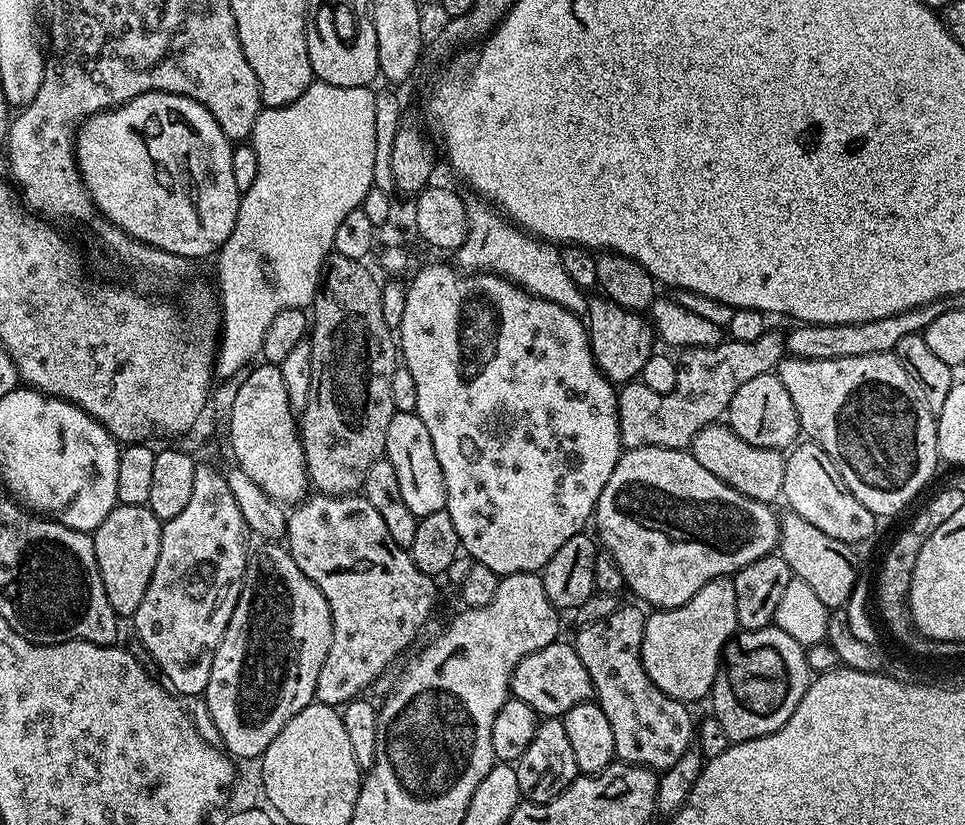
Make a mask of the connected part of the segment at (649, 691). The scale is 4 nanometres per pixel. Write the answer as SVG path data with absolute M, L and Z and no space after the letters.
M621 606L610 618L602 618L602 622L585 624L579 629L574 647L582 666L586 666L586 674L592 679L592 690L595 703L599 704L602 714L606 714L610 722L610 731L614 733L614 750L616 760L625 764L637 764L643 768L651 768L659 774L665 772L686 750L694 744L694 720L688 713L687 703L670 698L650 682L646 670L642 666L642 638L644 637L645 613L636 608Z

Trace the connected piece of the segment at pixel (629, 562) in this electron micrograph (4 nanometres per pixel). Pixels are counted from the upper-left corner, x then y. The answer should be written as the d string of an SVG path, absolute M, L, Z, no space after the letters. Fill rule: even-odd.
M642 446L641 448L630 448L621 451L620 461L614 466L614 474L610 474L610 482L606 482L606 486L596 503L594 528L596 524L597 530L600 531L598 540L602 545L603 551L612 556L618 566L618 570L622 570L622 578L627 591L629 593L632 591L638 599L645 600L648 604L653 604L651 607L659 610L682 606L690 598L694 598L694 594L698 594L698 590L702 590L702 586L706 586L706 582L710 582L719 576L732 576L739 568L745 568L750 562L769 555L777 547L780 530L777 513L772 513L772 511L774 511L773 505L763 504L754 498L746 498L746 494L738 494L738 490L726 486L726 482L714 478L714 474L710 474L710 470L705 470L694 459L691 451L683 448Z

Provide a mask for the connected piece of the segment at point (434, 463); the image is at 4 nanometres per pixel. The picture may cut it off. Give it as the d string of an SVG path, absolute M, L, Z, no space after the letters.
M397 410L390 418L390 426L386 429L384 456L390 466L394 466L398 487L402 490L402 502L410 506L417 518L445 511L448 499L442 466L438 466L438 454L434 454L430 430L426 430L426 422L422 422L422 418L415 411Z

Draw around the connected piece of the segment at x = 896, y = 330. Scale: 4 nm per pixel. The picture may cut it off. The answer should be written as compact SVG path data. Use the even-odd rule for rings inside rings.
M943 303L923 304L917 308L906 310L897 316L890 318L878 318L874 322L862 322L861 324L802 324L797 323L796 328L792 328L786 332L784 336L784 346L789 357L798 360L829 360L830 358L854 358L862 354L878 354L879 352L893 351L898 342L898 338L906 338L906 334L914 334L915 332L923 333L926 326L930 326L930 322L934 322L934 318L938 318L938 314L942 314L945 310Z

